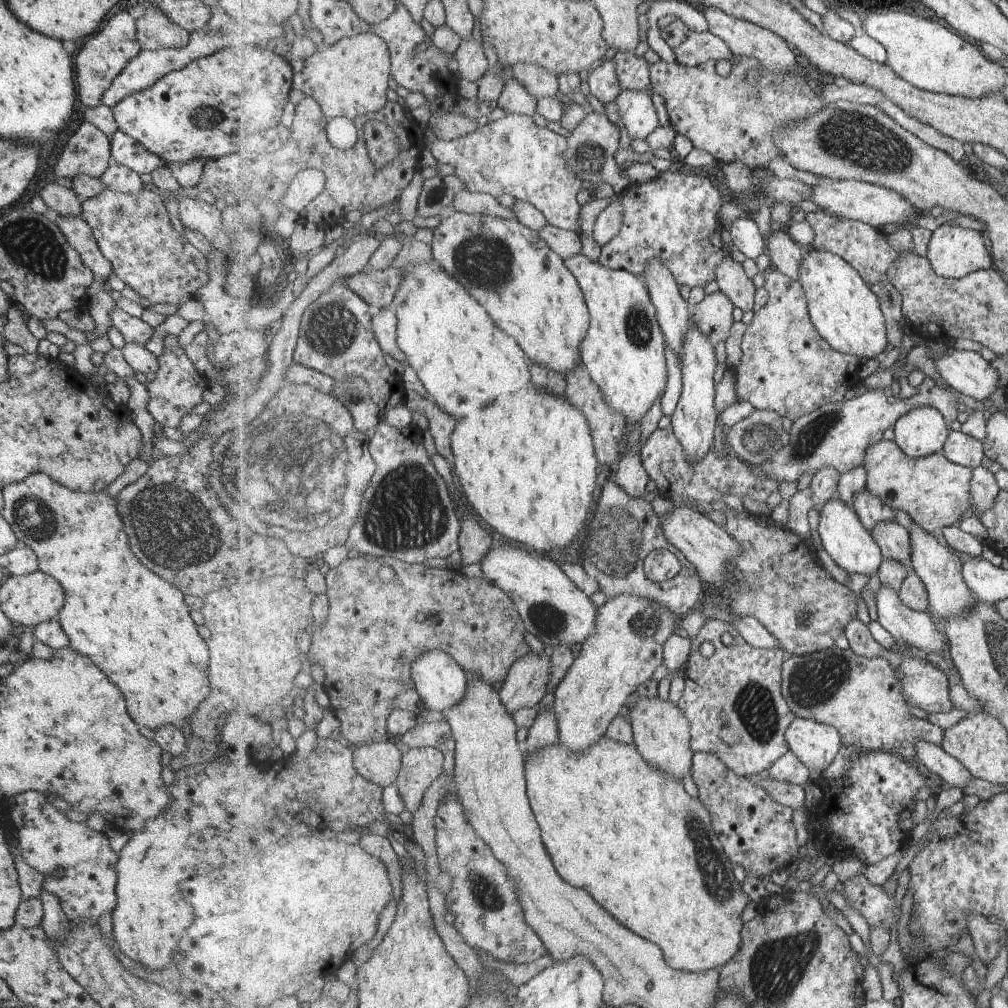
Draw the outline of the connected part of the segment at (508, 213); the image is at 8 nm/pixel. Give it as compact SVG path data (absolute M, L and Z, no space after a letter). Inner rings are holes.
M468 188L454 198L453 206L464 213L485 213L506 219L517 219L511 208L497 202L496 196L489 193L473 192Z

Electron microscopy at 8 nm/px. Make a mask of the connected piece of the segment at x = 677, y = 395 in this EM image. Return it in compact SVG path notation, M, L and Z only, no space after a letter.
M671 348L666 352L668 364L668 385L660 400L663 415L672 417L682 397L683 377L680 356Z

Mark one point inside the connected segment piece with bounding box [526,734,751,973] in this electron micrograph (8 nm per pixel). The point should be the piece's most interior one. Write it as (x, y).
(615, 825)

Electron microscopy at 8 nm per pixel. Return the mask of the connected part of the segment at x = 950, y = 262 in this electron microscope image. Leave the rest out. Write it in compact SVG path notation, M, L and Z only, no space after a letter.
M946 223L937 227L929 244L927 258L936 274L945 279L961 280L973 272L994 267L992 254L987 250L987 242L981 231L953 226Z

